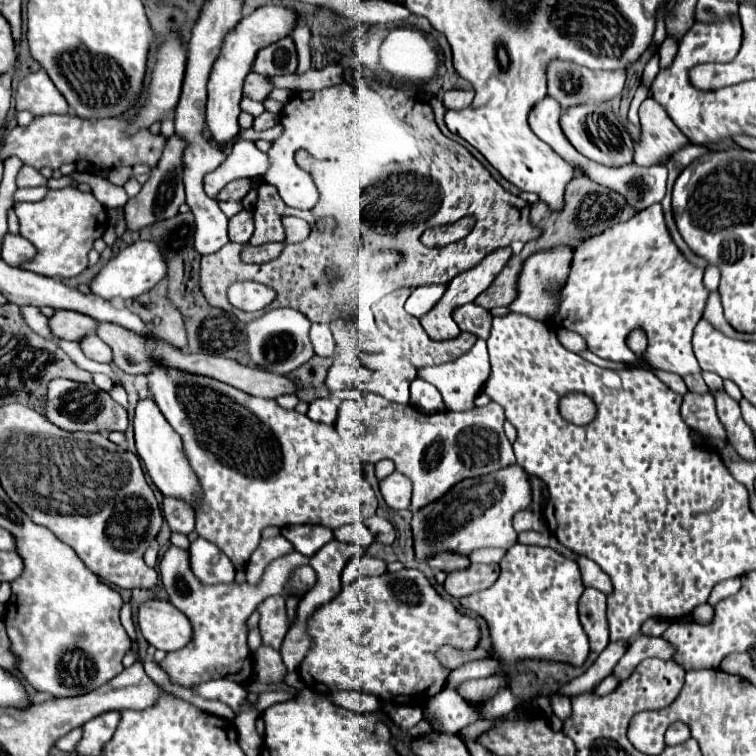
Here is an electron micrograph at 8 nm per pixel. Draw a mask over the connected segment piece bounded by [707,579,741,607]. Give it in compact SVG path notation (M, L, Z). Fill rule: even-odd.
M731 579L731 581L721 581L719 585L715 585L715 589L713 589L713 593L709 595L709 605L711 607L715 607L721 599L725 599L725 597L729 597L729 595L735 595L737 591L739 591L739 587L741 587L741 581L739 579Z

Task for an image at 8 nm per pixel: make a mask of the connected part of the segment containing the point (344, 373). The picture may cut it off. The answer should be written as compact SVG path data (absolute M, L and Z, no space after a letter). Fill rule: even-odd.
M335 365L335 367L331 367L331 369L329 369L329 375L327 375L327 387L329 387L331 391L353 387L351 367L347 367L347 365Z

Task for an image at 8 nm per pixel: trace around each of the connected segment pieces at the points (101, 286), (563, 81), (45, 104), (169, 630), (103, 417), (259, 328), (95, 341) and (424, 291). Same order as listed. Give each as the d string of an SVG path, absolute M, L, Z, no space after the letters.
M135 241L133 245L121 249L91 281L89 289L91 293L103 297L103 299L131 299L139 293L147 293L147 289L153 289L161 279L165 277L165 261L161 257L159 247L153 241Z
M551 61L547 65L547 95L557 99L561 103L563 109L571 107L571 105L579 105L579 103L601 103L601 101L609 101L613 97L617 97L623 91L625 85L625 71L591 71L587 67L579 67L575 63L569 61Z
M43 69L23 77L17 85L17 95L15 95L15 107L17 111L27 109L35 117L39 115L63 115L69 113L67 101L63 101L63 95L51 85L51 79Z
M149 599L141 603L137 611L137 625L143 637L161 651L177 651L187 641L191 641L191 623L189 619L175 609L169 601Z
M53 379L47 385L45 417L57 427L67 429L67 431L109 433L109 431L125 431L129 425L127 411L119 403L115 403L109 393L97 387L91 387L87 383L75 383L69 379Z
M271 309L265 311L259 319L253 319L245 325L247 335L247 353L255 367L265 369L275 375L287 375L293 369L307 363L315 353L309 341L309 327L311 323L303 313L295 309Z
M95 333L85 335L79 341L79 345L81 345L81 351L85 353L85 357L99 361L99 363L111 363L111 349L103 341L99 341L99 337L95 337Z
M423 285L413 289L411 297L405 303L405 311L415 317L423 317L423 313L427 313L431 305L435 305L441 299L446 288L446 285Z

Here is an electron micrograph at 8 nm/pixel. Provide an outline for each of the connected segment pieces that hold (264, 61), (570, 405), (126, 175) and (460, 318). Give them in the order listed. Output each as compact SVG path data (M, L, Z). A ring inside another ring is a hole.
M285 37L279 43L261 49L253 63L255 73L295 73L295 69L297 53L291 37Z
M581 393L563 397L559 407L561 407L563 417L567 417L569 421L575 421L575 425L585 425L587 421L591 421L591 417L595 417L593 401L587 397L581 397Z
M119 167L119 169L113 169L107 179L109 179L113 185L125 185L127 179L131 179L131 175L133 175L133 169L131 169L131 167Z
M467 303L467 305L459 307L459 309L455 309L453 319L455 319L455 323L459 325L461 331L469 331L469 333L473 333L473 335L477 335L481 339L489 337L493 315L487 309L479 307L475 303Z

